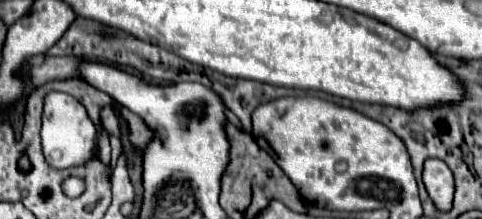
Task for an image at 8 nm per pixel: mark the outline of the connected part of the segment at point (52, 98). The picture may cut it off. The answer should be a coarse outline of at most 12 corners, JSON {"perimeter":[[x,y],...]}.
{"perimeter":[[47,92],[41,144],[53,168],[95,156],[95,124],[65,92]]}

